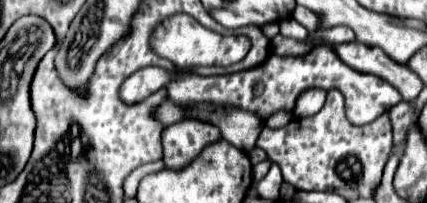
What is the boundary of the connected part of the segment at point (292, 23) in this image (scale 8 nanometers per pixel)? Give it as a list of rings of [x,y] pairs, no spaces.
[[[289,17],[289,19],[283,19],[279,23],[279,35],[289,37],[289,39],[297,39],[297,41],[303,41],[309,33],[303,31],[303,27],[293,17]]]

